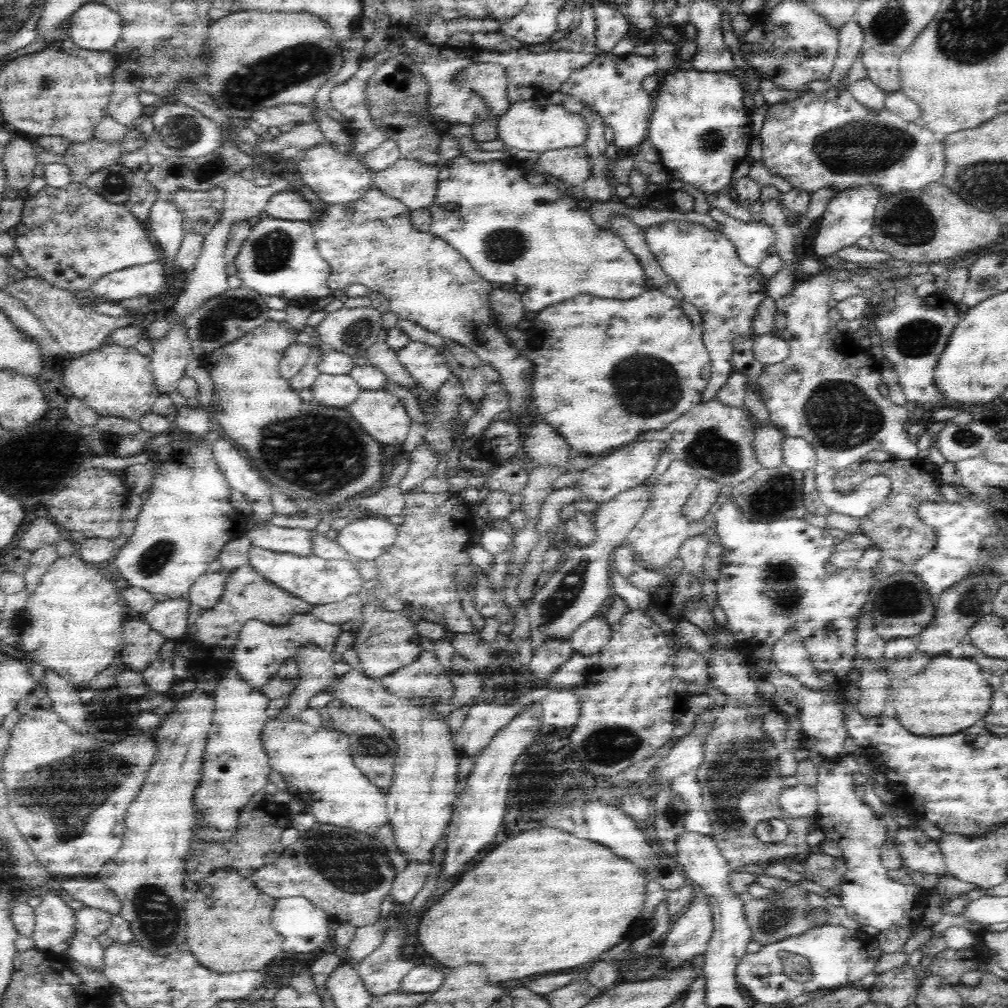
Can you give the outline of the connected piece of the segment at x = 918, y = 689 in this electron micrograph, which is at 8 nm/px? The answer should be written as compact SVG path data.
M954 656L932 658L920 674L898 684L892 682L892 686L898 722L906 730L924 736L946 736L974 726L986 716L992 696L982 670L970 658Z

